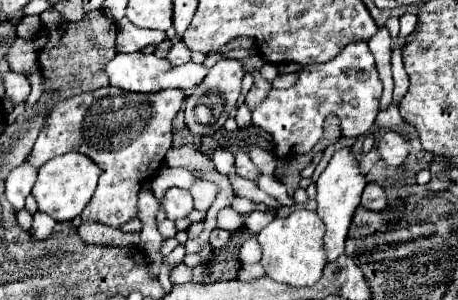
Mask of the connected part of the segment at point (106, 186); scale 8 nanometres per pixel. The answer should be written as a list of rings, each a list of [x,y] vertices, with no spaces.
[[[106,87],[94,93],[80,93],[70,99],[58,99],[26,163],[42,167],[46,161],[68,151],[88,155],[100,167],[100,181],[94,199],[90,199],[80,217],[82,221],[120,227],[136,217],[138,191],[158,173],[158,167],[164,163],[164,157],[172,147],[172,119],[180,111],[184,97],[182,89],[130,93]]]

